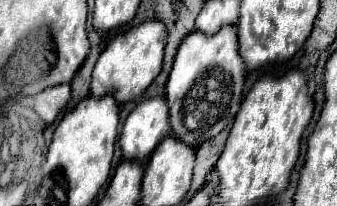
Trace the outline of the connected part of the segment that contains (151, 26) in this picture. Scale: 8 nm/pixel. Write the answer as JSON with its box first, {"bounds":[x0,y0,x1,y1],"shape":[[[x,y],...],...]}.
{"bounds":[90,20,166,104],"shape":[[[146,20],[144,24],[128,30],[126,34],[116,36],[100,54],[94,66],[90,94],[94,98],[112,94],[120,104],[140,98],[152,84],[152,80],[160,74],[164,46],[166,46],[166,26],[160,20]]]}

